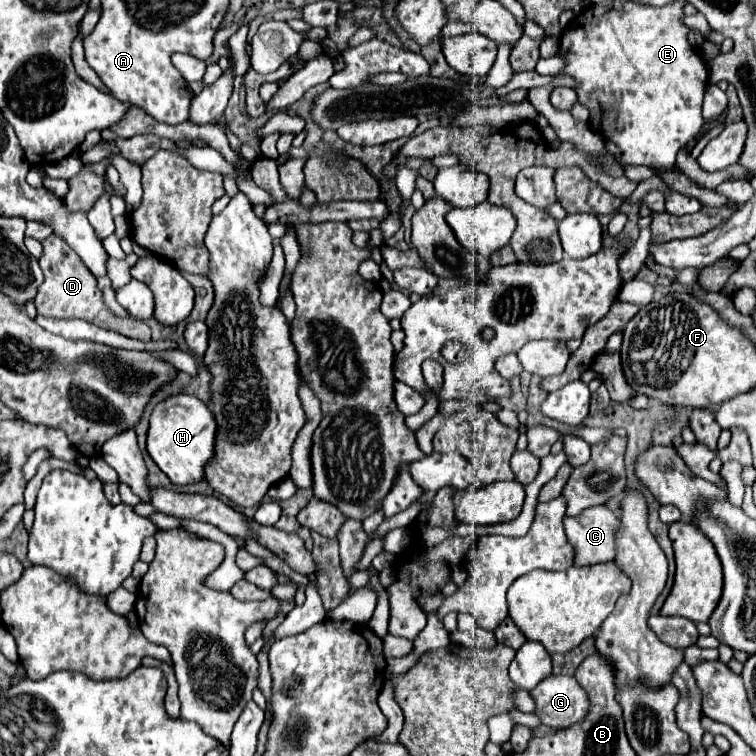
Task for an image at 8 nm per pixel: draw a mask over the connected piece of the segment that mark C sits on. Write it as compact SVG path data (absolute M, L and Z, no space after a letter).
M606 506L584 510L580 518L566 518L564 528L576 550L574 566L604 564L616 558L616 532L620 530L620 520Z

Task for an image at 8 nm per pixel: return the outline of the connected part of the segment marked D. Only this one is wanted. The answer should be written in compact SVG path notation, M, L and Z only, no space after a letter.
M56 234L48 236L42 242L43 252L40 258L40 268L44 272L44 282L38 288L38 294L34 298L38 314L52 316L52 318L82 318L96 326L116 330L124 336L136 338L136 340L150 340L150 326L138 318L118 318L114 312L104 304L102 292L96 286L96 276L84 266L80 256Z

